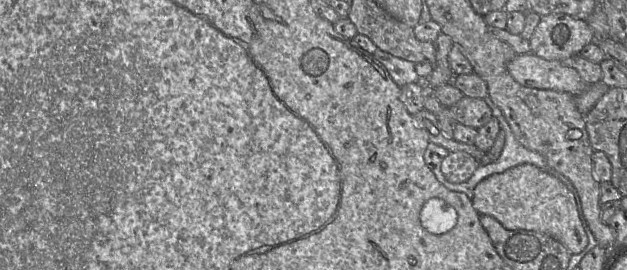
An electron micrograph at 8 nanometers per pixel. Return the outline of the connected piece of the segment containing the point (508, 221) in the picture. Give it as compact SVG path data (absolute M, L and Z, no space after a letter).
M521 164L480 181L471 198L480 215L495 218L509 230L530 230L546 234L560 242L570 253L579 254L588 244L572 192L556 177L532 164Z

